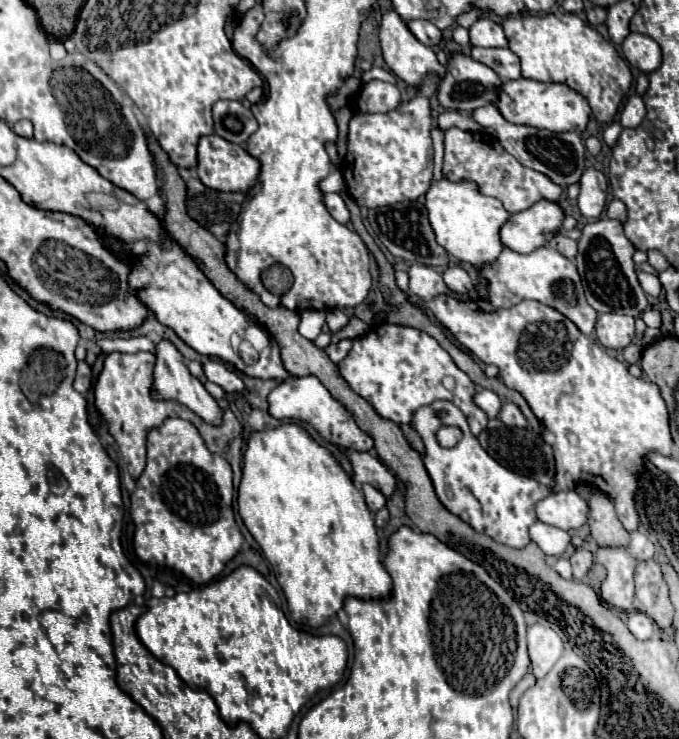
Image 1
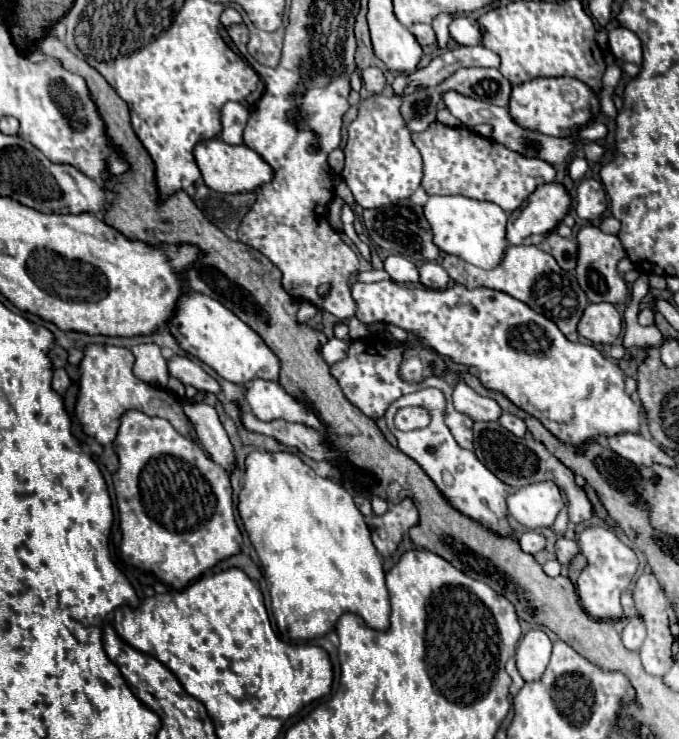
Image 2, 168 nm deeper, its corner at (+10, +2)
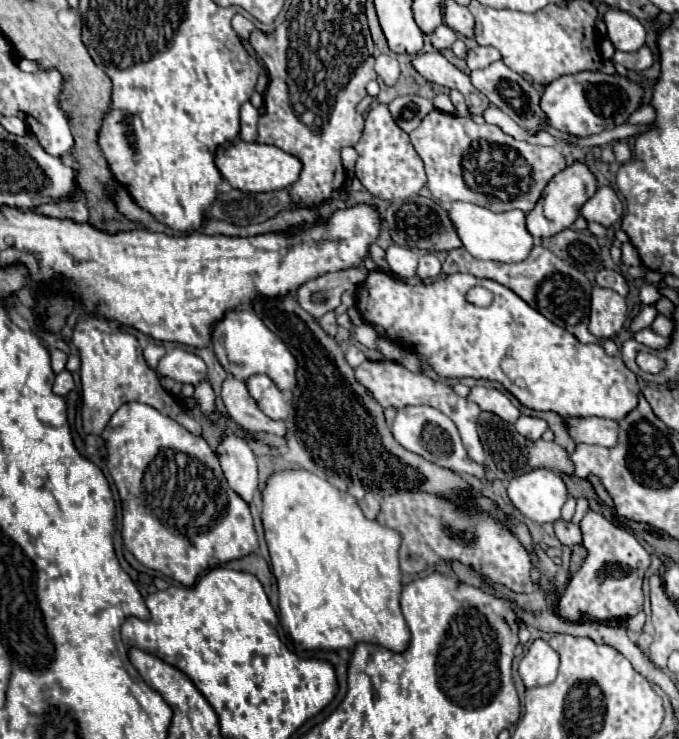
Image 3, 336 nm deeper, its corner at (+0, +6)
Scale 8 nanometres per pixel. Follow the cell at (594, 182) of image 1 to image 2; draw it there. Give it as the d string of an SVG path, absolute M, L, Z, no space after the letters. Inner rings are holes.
M586 177L576 189L576 215L586 221L598 221L606 211L606 191L600 181Z

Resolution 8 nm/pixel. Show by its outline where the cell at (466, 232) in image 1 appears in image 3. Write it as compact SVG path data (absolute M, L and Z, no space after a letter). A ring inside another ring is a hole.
M458 201L450 209L450 219L456 225L460 241L476 259L500 261L500 263L520 263L530 255L534 247L534 237L526 229L526 213L518 209L506 211L506 213L492 213L486 207Z

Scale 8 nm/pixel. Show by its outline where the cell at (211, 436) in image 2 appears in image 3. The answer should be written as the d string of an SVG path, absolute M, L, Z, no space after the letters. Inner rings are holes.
M228 435L222 437L216 453L220 457L220 465L228 479L228 485L246 503L250 503L258 489L258 467L248 443L238 435Z

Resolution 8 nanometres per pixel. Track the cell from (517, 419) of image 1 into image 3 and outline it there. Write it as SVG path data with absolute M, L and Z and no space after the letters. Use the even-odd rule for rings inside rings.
M522 415L518 419L518 423L516 423L516 431L522 437L530 439L530 441L538 441L544 435L546 429L548 429L548 423L544 419L538 419L538 417L526 417L526 415Z

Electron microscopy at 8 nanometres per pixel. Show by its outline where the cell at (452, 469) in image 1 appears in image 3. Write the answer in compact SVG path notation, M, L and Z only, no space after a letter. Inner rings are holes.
M420 405L420 407L398 409L398 415L392 423L392 435L404 449L408 449L408 451L412 451L412 453L416 453L416 455L440 465L440 467L452 469L454 473L474 475L478 479L482 479L482 475L484 475L482 467L478 467L476 463L470 463L470 459L466 455L466 449L462 447L462 441L460 441L460 435L458 435L458 429L456 429L454 421L450 417L442 415L434 407Z

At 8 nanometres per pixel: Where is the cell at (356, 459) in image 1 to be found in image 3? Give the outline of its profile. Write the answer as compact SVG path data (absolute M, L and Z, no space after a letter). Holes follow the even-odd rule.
M228 375L222 383L220 395L222 395L222 401L224 401L228 415L238 425L242 425L244 429L254 431L254 433L264 431L264 433L272 433L272 435L284 435L286 433L284 421L266 419L266 415L262 415L262 411L258 411L254 399L250 399L250 395L246 391L244 381Z

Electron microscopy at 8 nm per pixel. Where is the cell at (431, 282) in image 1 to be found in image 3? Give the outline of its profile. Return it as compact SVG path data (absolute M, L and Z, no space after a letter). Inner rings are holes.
M390 245L386 249L386 261L388 267L394 275L398 277L412 277L416 275L416 267L418 267L418 253L408 249L408 247L400 247L400 245Z

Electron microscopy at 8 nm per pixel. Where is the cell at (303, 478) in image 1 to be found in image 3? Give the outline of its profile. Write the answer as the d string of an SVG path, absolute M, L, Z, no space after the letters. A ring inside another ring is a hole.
M280 471L274 473L268 483L266 489L262 493L262 523L264 523L264 535L266 535L266 543L270 549L270 567L276 583L278 583L278 591L280 591L280 599L278 599L278 607L280 607L280 621L282 627L290 633L292 641L308 651L354 651L354 647L358 643L372 643L372 645L382 645L388 651L394 653L402 653L408 647L410 641L410 629L404 621L404 615L400 611L400 593L402 593L402 573L400 573L400 563L398 563L398 549L402 543L402 535L396 529L384 527L376 521L370 521L364 517L364 513L360 511L358 503L354 497L346 495L344 491L336 489L334 485L330 485L328 481L324 481L322 477L308 473L308 471Z

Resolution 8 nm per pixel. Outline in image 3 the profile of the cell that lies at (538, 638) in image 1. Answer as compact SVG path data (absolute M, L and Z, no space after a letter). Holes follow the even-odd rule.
M536 639L518 665L518 673L526 689L548 685L556 679L558 673L558 653L542 639Z

